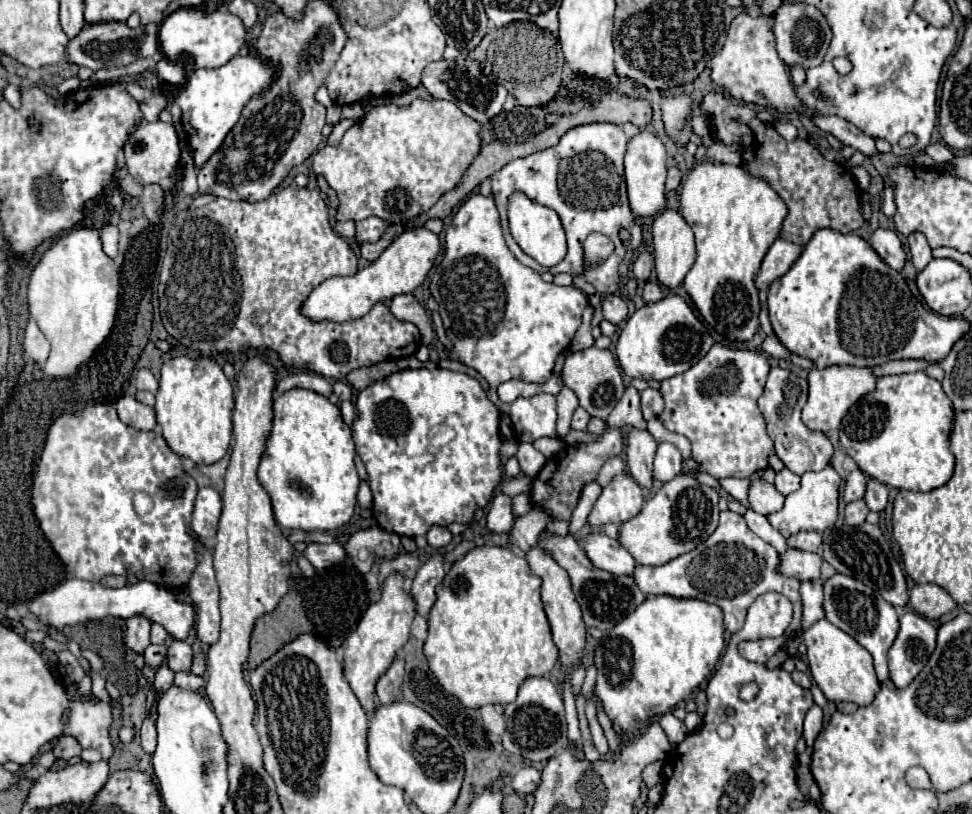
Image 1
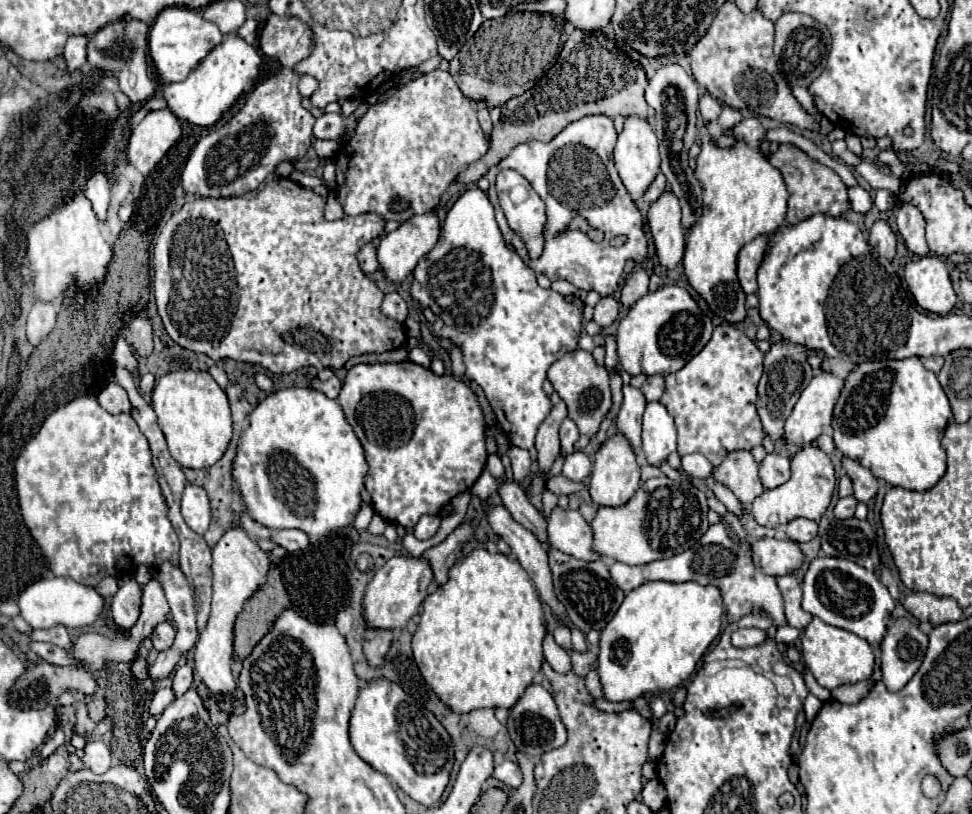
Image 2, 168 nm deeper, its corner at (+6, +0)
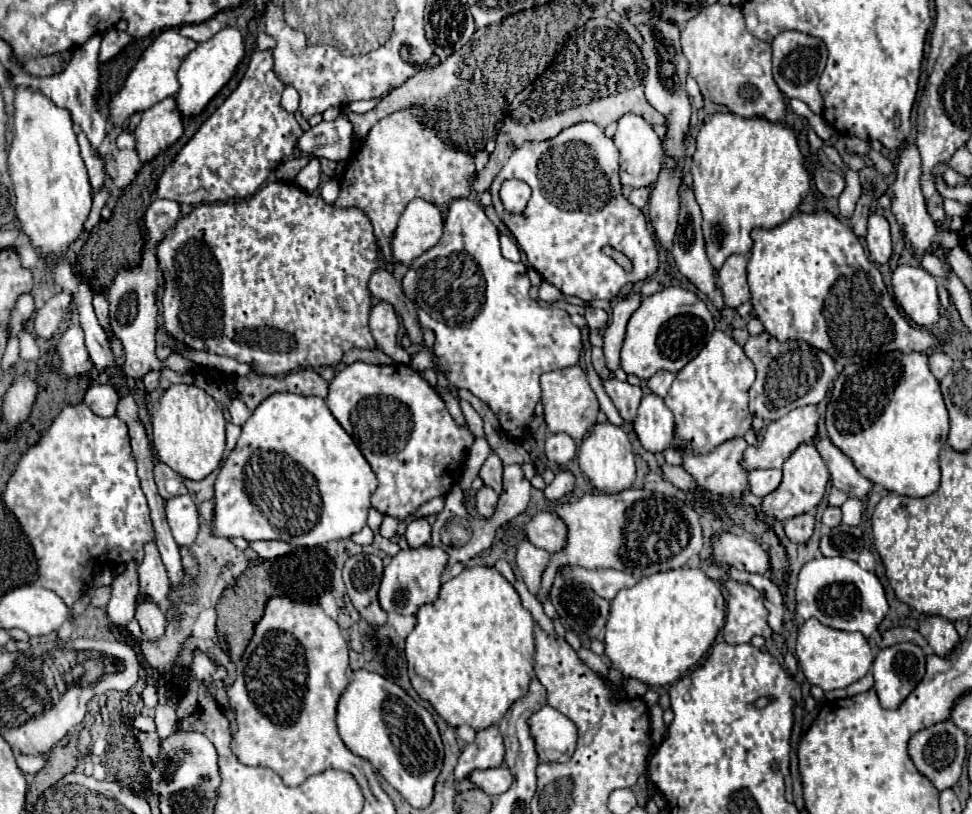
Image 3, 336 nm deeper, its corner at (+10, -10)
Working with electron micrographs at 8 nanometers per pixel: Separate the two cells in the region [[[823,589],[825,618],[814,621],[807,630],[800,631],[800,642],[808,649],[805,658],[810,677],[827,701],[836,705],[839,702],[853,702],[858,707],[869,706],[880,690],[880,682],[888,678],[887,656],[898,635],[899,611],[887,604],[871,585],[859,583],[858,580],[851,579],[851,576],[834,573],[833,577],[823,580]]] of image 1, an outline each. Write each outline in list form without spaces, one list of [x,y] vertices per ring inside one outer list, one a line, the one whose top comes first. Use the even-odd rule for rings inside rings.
[[[834,573],[833,577],[823,580],[823,589],[826,619],[852,636],[871,654],[878,681],[886,680],[889,669],[888,651],[899,630],[899,611],[891,604],[887,604],[886,600],[879,596],[879,592],[871,588],[871,585],[859,583],[858,580],[851,579],[851,576]]]
[[[826,617],[814,621],[814,624],[800,633],[800,642],[808,649],[805,658],[810,677],[824,693],[827,701],[836,705],[839,702],[853,702],[858,704],[858,707],[869,706],[874,701],[880,690],[880,681],[873,666],[872,656],[852,636],[840,630]]]

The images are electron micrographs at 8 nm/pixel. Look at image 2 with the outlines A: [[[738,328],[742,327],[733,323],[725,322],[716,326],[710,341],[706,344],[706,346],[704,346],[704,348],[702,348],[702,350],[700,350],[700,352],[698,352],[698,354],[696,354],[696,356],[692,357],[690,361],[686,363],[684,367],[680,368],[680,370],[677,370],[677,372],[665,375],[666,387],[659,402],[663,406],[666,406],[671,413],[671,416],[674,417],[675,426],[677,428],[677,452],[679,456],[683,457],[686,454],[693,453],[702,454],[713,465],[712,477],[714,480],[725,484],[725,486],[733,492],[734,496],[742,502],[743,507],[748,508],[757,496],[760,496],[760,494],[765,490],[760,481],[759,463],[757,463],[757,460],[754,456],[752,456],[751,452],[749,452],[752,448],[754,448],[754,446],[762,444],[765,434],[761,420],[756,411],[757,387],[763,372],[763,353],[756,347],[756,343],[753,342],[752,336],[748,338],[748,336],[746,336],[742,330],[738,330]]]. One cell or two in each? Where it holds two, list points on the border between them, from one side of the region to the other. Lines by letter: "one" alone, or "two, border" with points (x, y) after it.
A: two, border (748, 451), (745, 448), (728, 451), (713, 466)

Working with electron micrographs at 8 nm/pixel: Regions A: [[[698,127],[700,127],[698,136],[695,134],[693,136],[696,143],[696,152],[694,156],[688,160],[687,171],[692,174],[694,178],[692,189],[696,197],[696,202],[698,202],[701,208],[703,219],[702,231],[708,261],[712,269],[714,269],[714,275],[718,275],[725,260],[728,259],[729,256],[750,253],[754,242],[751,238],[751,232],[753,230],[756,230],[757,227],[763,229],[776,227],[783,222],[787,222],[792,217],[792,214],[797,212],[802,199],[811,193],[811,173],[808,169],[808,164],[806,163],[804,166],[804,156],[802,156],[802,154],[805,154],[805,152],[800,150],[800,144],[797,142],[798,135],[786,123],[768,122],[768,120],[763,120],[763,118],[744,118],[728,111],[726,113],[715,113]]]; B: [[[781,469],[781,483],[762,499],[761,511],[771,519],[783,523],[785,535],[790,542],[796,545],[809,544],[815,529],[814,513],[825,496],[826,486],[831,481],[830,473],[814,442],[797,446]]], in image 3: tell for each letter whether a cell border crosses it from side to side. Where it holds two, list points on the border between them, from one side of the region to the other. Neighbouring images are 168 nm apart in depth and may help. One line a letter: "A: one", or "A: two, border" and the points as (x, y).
A: one
B: two, border (813, 514), (811, 512), (799, 513), (788, 518), (783, 523)

